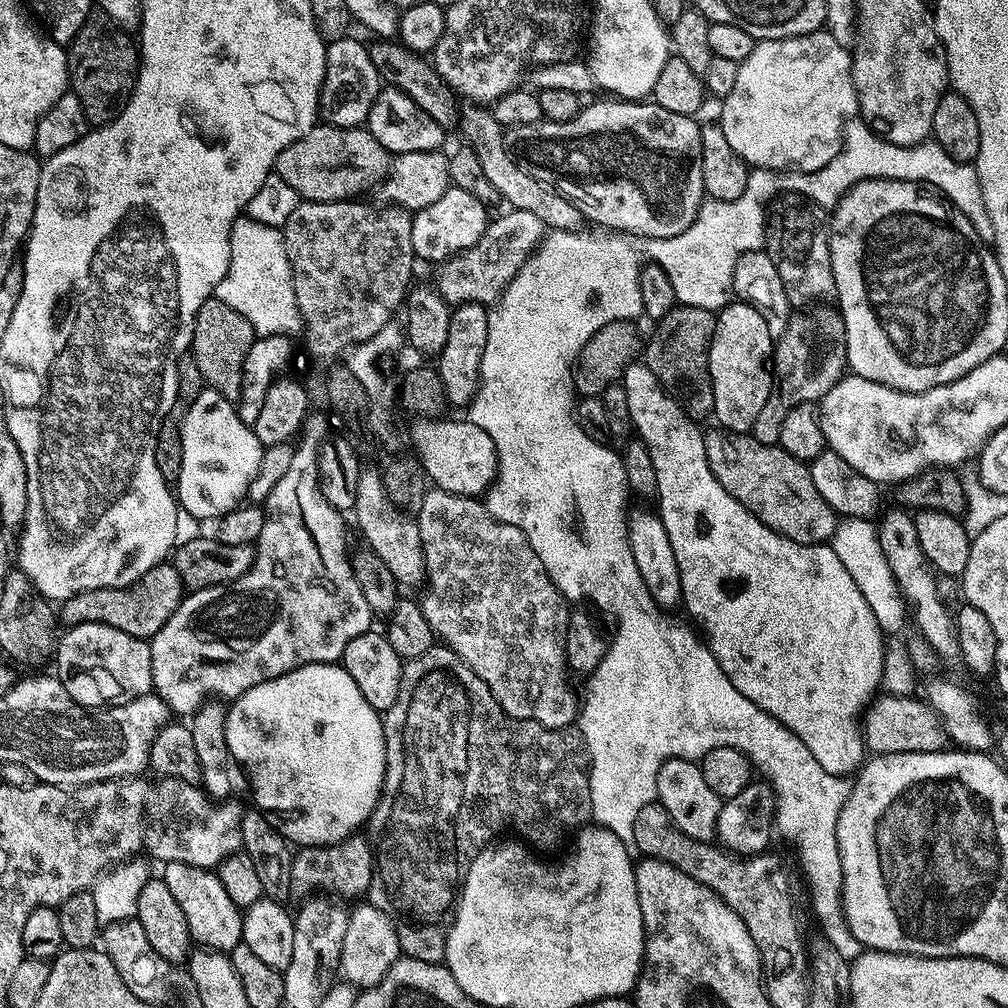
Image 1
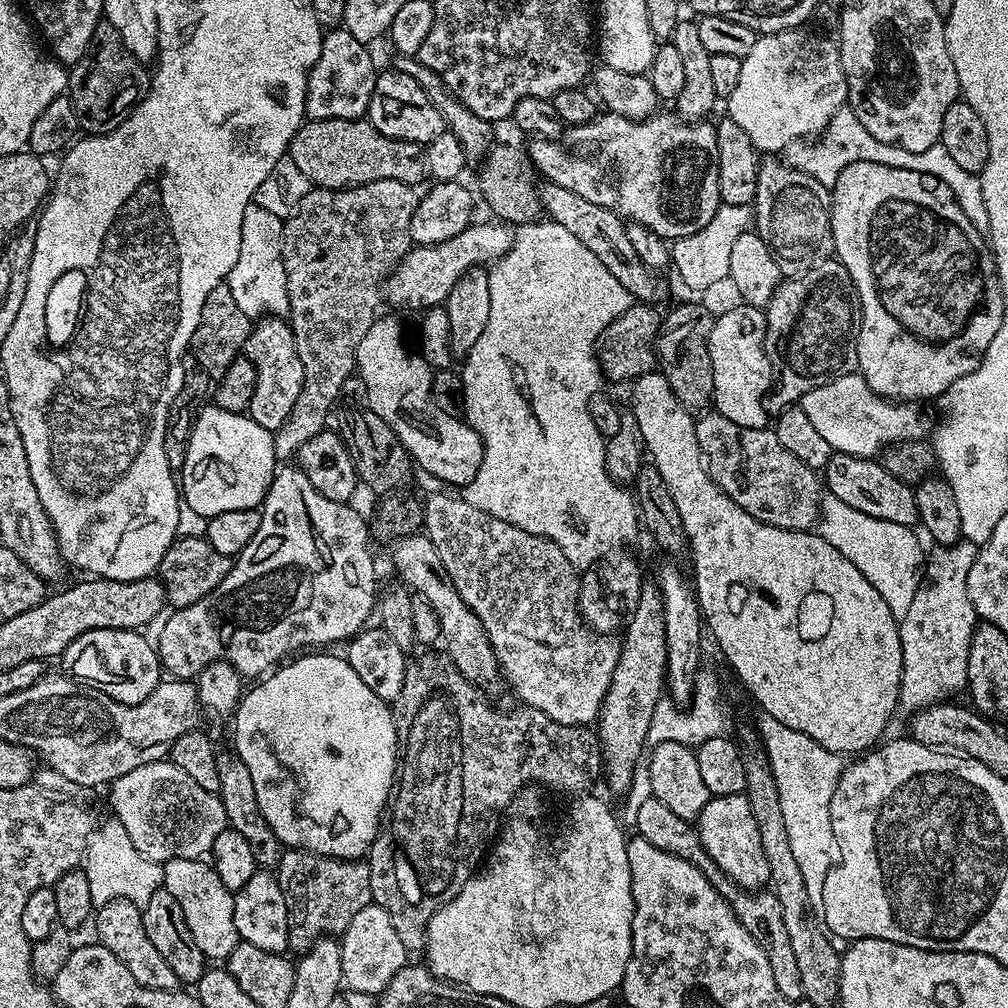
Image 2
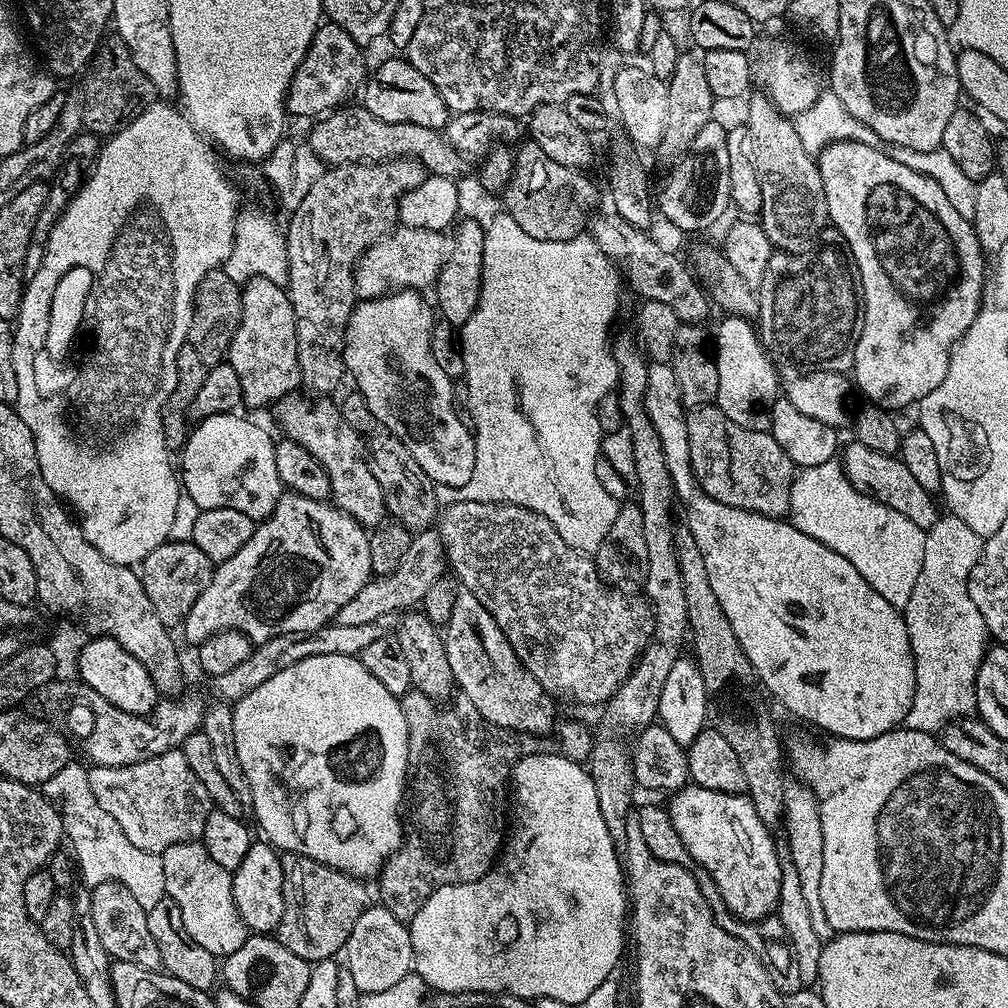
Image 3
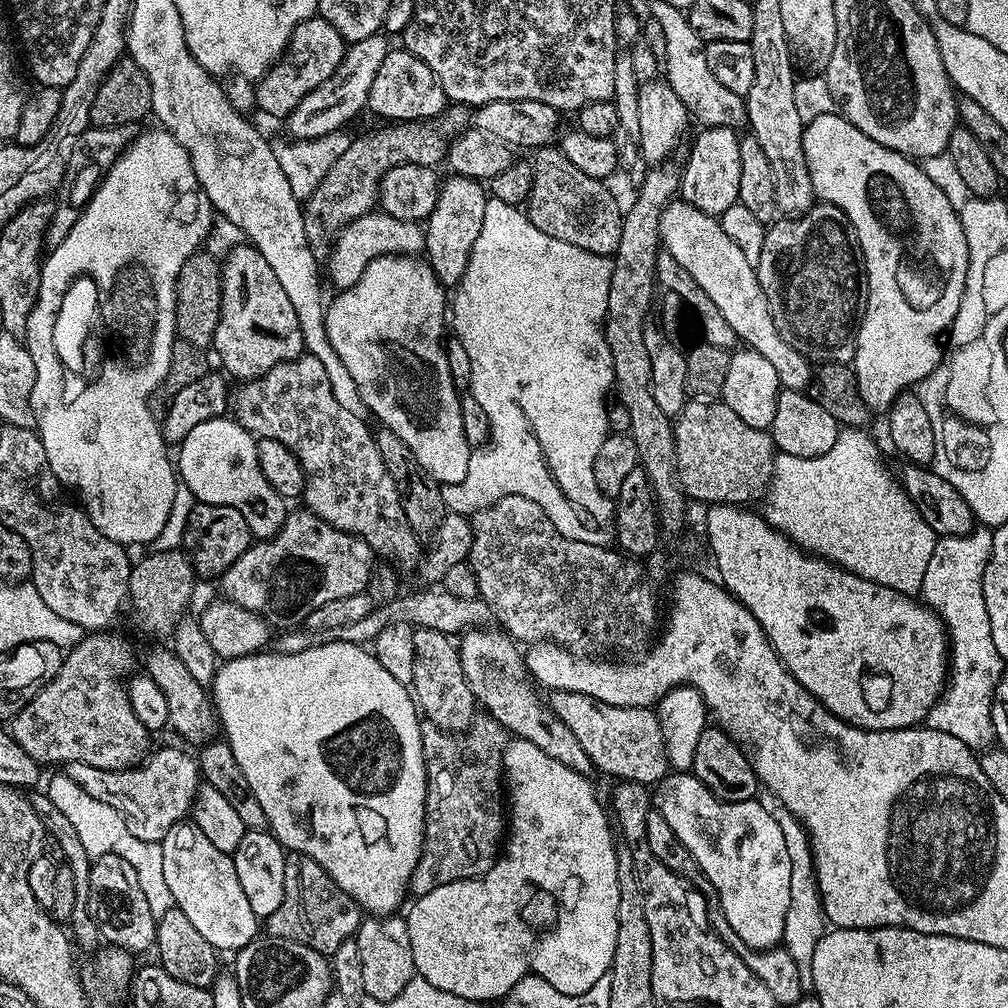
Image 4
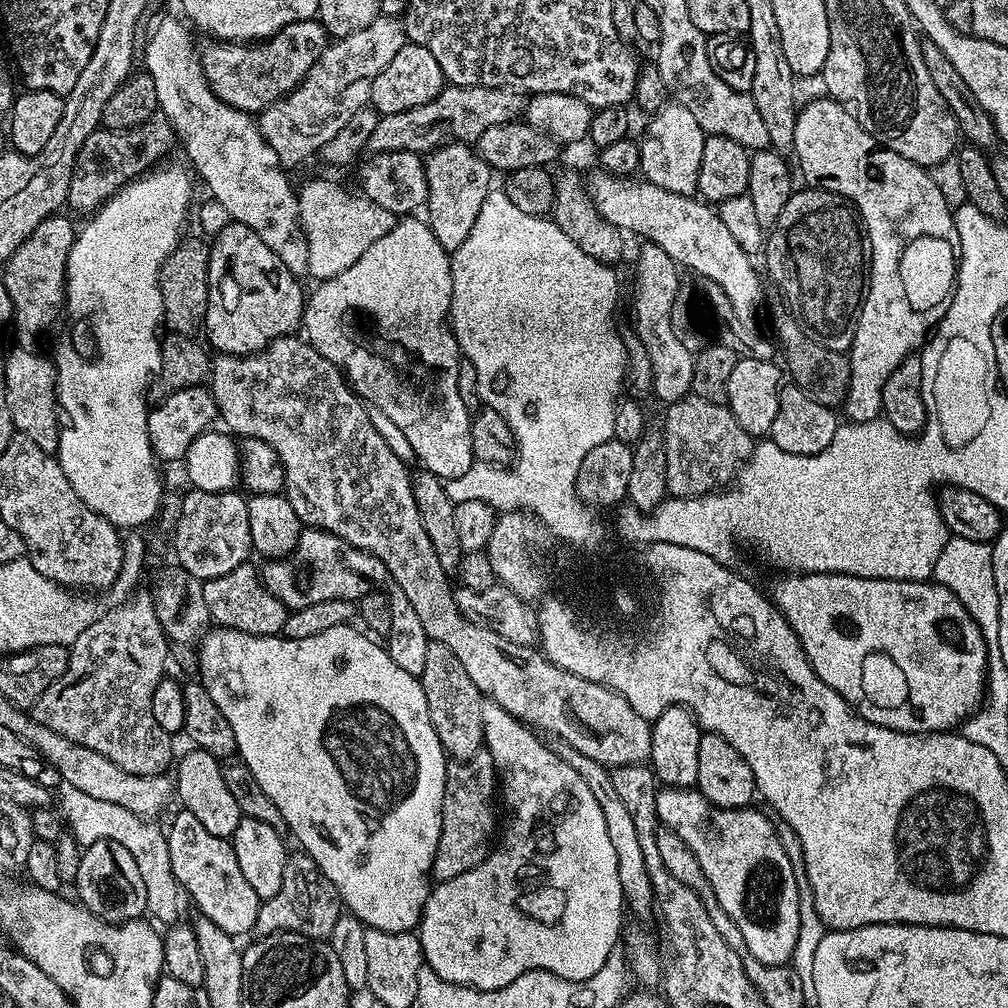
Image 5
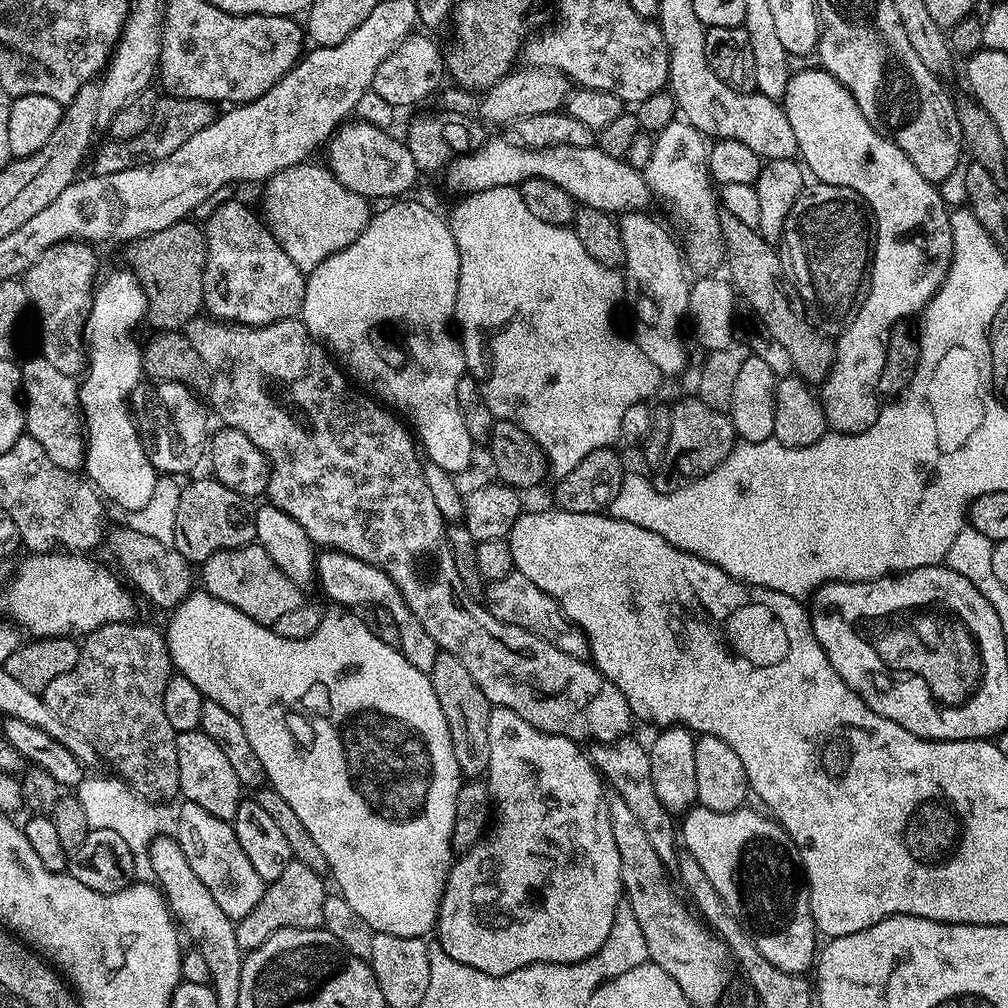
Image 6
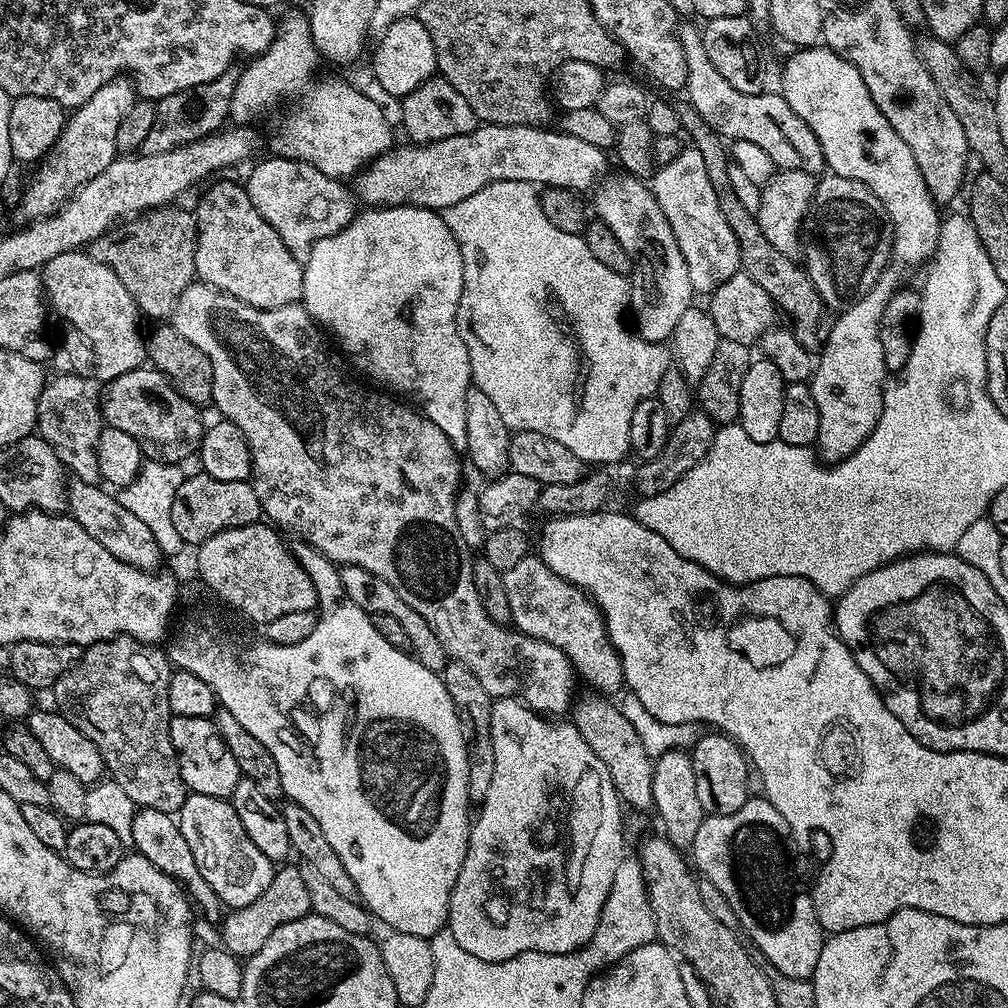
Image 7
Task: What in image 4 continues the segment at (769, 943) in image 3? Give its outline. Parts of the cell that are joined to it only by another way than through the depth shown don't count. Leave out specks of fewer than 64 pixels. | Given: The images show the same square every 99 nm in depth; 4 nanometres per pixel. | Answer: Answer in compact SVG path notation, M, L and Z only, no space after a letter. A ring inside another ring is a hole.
M655 810L646 814L646 846L650 846L650 854L654 854L654 858L658 858L658 862L662 862L662 866L674 870L674 874L686 878L699 890L706 902L708 923L712 931L722 938L722 942L726 942L726 946L730 946L730 950L734 950L734 954L738 954L738 958L742 958L742 962L746 962L746 966L750 966L750 970L756 975L758 982L762 982L762 986L766 986L766 990L770 990L770 994L774 994L774 998L778 998L778 1002L782 1002L785 1006L796 1005L805 995L802 981L799 978L802 968L794 964L794 958L790 958L790 954L784 947L751 948L746 946L746 942L742 942L742 938L738 938L738 934L734 934L730 922L726 922L726 914L722 914L722 902L718 902L718 890L714 890L710 878L706 878L706 874L702 874L698 862L694 862L690 850L686 850L686 846L682 846L678 834L674 834L674 830L670 830L666 818L662 818L662 814Z

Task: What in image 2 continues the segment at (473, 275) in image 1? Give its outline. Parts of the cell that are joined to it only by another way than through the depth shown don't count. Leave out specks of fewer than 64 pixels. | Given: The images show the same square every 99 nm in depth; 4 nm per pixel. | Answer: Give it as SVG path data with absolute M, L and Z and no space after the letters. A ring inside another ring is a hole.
M503 222L492 224L469 224L462 234L454 234L441 244L421 244L408 249L399 264L392 269L386 281L386 300L400 308L423 310L443 305L454 282L462 278L471 268L491 266L508 252L514 235L513 229Z

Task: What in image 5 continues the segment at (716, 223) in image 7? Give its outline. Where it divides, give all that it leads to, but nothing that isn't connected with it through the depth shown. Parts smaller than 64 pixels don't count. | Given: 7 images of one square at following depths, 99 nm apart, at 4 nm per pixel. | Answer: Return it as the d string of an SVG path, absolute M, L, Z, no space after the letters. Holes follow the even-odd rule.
M675 102L665 104L661 112L655 113L648 124L648 133L640 145L639 175L654 186L662 186L662 190L670 190L674 194L691 196L698 186L698 170L702 170L702 146L705 132L702 126L686 110L686 106Z

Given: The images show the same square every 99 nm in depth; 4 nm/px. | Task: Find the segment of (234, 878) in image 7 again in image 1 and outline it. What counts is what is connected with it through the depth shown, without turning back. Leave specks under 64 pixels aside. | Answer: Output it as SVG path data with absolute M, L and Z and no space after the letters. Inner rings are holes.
M182 862L165 863L162 879L166 886L170 886L170 894L182 906L182 914L186 914L186 926L190 926L193 941L200 948L211 948L213 952L231 953L234 946L238 946L244 938L242 926L244 917L241 909L230 902L222 882L216 877L215 871L184 865Z

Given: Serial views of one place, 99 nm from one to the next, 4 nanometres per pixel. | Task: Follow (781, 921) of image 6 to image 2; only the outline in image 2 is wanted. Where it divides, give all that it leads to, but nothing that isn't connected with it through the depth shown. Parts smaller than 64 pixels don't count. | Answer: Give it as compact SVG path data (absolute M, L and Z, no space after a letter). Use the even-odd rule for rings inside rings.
M712 796L700 811L694 824L702 846L714 862L740 888L760 890L768 884L770 866L766 866L766 854L762 854L762 838L758 838L758 822L750 814L747 796Z

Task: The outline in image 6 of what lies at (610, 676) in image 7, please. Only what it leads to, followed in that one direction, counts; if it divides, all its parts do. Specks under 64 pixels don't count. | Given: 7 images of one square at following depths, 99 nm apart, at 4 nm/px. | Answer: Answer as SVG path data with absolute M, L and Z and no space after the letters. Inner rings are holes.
M513 570L506 578L491 581L486 588L487 596L488 611L494 613L502 622L517 624L519 628L530 630L535 636L540 636L571 656L584 658L589 655L588 640L583 632L564 619L564 613L556 604L556 600L550 598L550 594L538 590L538 586L534 586L534 582L530 582L530 578L526 578L521 572Z

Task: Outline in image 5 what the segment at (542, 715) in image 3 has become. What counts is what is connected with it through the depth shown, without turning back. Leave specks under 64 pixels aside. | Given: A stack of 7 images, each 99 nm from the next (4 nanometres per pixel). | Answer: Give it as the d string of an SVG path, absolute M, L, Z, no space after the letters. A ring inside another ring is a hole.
M559 743L554 751L583 778L583 782L589 787L591 794L597 799L602 809L602 818L606 818L606 830L610 834L610 843L614 845L614 855L618 858L618 882L622 882L622 894L627 911L631 915L633 912L636 915L633 917L636 918L644 918L640 916L648 915L651 917L654 912L654 901L650 886L650 874L646 874L646 858L642 858L642 846L638 846L638 834L634 831L634 822L631 821L626 806L615 792L611 771L603 764L579 753L569 744Z

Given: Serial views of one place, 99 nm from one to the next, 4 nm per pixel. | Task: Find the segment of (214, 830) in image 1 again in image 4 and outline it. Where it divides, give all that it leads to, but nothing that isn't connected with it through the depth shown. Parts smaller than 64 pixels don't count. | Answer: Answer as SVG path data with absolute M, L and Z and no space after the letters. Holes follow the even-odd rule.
M183 747L180 748L160 748L157 752L155 749L147 759L134 768L102 770L98 766L86 766L86 762L73 762L67 765L66 775L74 782L78 782L78 786L82 786L82 790L86 790L90 798L98 798L98 802L106 802L106 806L112 806L123 815L133 836L142 841L160 842L171 826L181 823L191 813L196 792L202 783L197 757L193 753L191 756L190 753L183 752L183 750L188 751Z

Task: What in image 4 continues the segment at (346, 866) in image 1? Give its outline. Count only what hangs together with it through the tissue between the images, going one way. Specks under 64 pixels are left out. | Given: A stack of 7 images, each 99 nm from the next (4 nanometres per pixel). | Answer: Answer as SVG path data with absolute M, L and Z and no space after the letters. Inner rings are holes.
M301 852L287 853L286 898L282 898L282 906L278 906L274 914L267 916L267 935L302 942L302 946L310 946L310 950L318 950L331 958L342 942L355 937L361 919L360 905L326 874L326 870L322 870L322 866L318 866L318 862L314 862L314 858L303 856Z

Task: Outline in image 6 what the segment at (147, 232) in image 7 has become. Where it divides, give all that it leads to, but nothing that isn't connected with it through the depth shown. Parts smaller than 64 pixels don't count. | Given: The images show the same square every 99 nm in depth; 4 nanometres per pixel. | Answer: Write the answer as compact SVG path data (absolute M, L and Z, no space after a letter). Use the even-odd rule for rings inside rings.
M185 218L179 220L174 226L166 226L166 230L158 230L157 232L152 232L148 236L144 236L140 240L133 240L127 245L128 248L124 252L124 256L128 259L128 264L126 264L127 271L131 272L133 276L136 277L136 281L140 283L140 288L144 292L144 297L148 303L148 311L146 313L147 323L152 323L153 329L159 330L161 332L174 332L177 330L187 329L188 323L191 320L197 319L201 315L202 309L204 308L204 267L206 266L206 237L204 236L203 227L198 223L191 224L193 221L191 219Z

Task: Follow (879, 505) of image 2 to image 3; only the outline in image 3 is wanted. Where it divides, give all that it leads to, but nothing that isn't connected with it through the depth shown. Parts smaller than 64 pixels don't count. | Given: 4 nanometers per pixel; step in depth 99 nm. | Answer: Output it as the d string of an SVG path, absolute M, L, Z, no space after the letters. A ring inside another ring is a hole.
M858 442L851 443L845 443L842 448L842 463L844 472L848 475L848 481L858 491L873 496L880 503L890 506L890 510L898 510L898 514L910 518L914 526L925 530L934 526L934 522L942 515L941 509L936 509L937 497L918 484L914 474L906 470L899 455L887 456L878 450L870 450L870 446L862 446Z

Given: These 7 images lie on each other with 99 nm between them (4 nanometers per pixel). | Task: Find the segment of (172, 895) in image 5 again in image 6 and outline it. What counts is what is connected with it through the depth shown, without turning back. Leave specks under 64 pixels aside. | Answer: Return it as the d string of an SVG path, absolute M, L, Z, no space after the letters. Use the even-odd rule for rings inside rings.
M89 775L80 784L76 785L74 795L78 802L82 802L84 816L89 829L117 831L126 841L126 846L135 856L135 877L143 883L153 883L156 879L153 867L148 857L148 848L153 838L159 835L157 808L153 801L144 800L129 784L119 778Z

